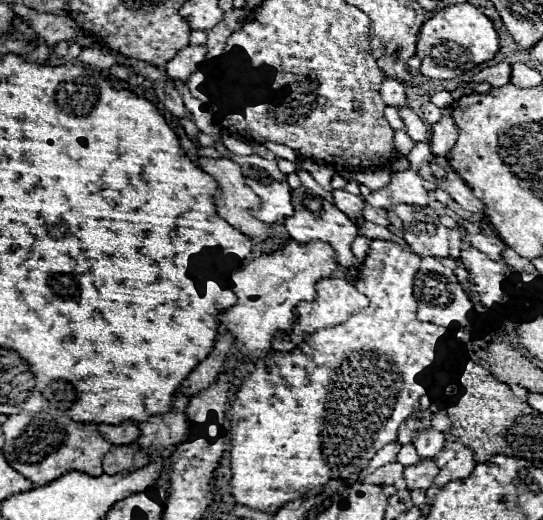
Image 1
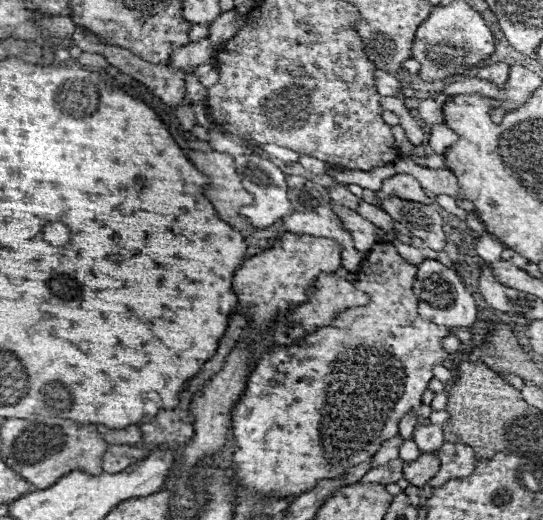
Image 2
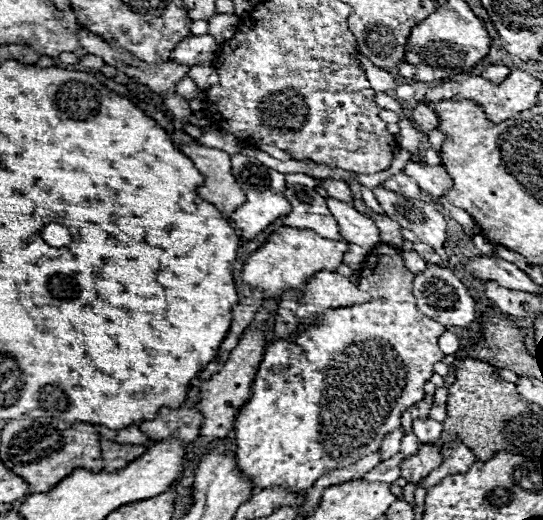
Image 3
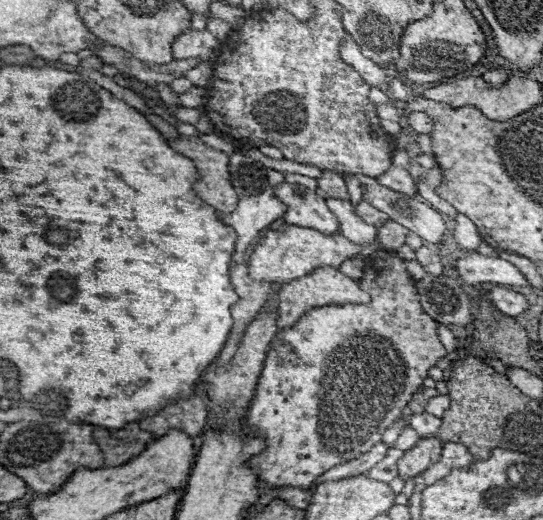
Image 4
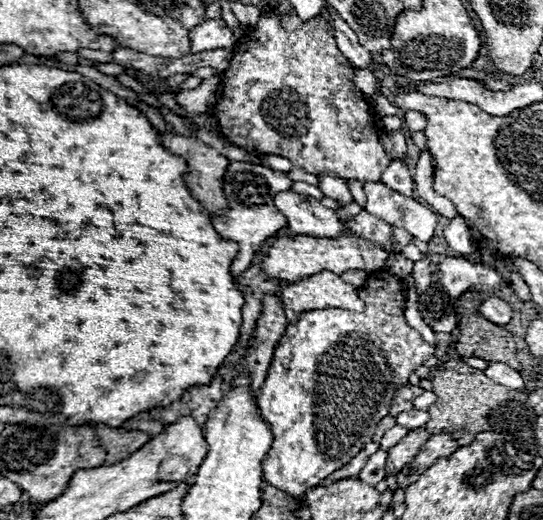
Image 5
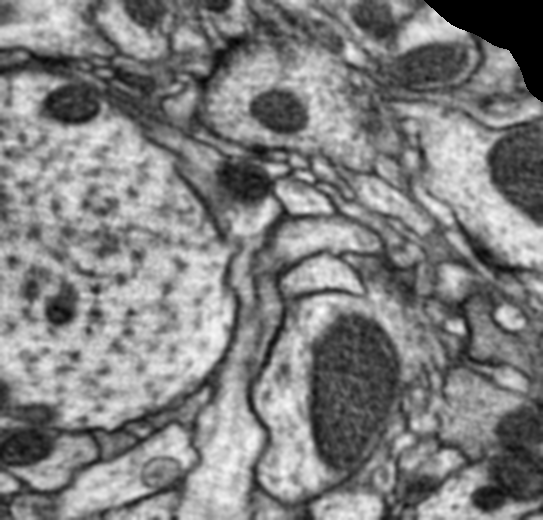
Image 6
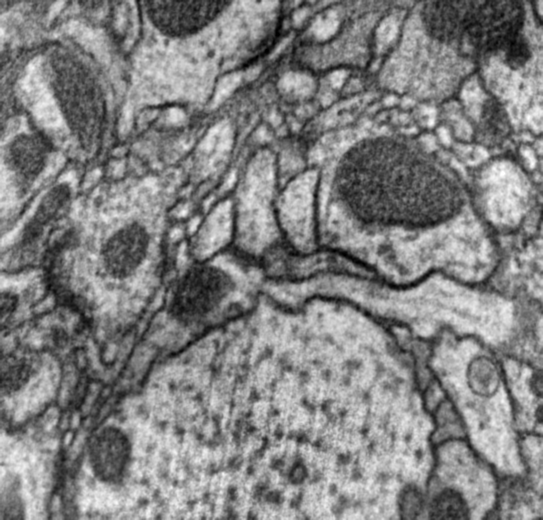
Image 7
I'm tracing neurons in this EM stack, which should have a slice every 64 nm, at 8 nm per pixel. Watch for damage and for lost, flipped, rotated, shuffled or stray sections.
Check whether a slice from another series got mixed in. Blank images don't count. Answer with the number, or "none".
none

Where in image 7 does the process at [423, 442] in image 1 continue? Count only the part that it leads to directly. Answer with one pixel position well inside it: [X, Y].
[427, 113]

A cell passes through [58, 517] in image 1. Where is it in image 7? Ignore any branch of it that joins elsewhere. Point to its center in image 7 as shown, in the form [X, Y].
[489, 419]

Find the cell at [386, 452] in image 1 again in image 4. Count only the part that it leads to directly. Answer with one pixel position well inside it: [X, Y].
[390, 438]

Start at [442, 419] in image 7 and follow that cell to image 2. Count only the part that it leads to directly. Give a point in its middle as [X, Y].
[118, 458]

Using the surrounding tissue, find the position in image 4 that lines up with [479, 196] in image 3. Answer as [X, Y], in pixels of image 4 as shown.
[479, 196]

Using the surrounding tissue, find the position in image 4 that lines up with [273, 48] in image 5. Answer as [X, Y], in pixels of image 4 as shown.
[261, 55]

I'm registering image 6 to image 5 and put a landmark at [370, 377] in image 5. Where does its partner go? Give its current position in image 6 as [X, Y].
[380, 374]

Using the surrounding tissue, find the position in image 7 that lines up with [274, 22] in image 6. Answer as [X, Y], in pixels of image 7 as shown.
[34, 250]

